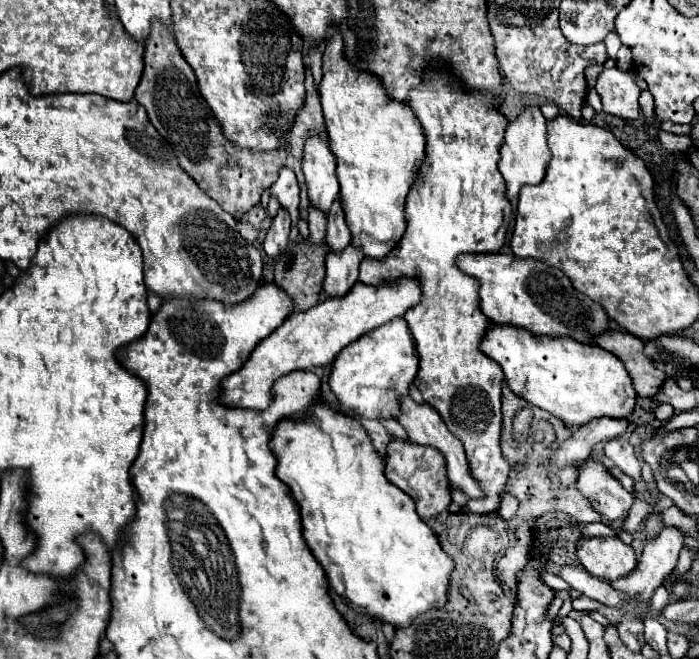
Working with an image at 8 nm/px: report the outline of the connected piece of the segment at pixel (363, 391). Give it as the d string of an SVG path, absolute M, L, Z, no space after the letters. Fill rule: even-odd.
M404 317L394 319L370 333L362 335L358 341L350 343L342 353L338 353L334 361L334 369L330 375L330 387L342 403L344 411L356 411L368 419L380 417L396 417L400 411L398 399L408 395L408 387L412 385L418 373L418 353L413 343L408 325Z

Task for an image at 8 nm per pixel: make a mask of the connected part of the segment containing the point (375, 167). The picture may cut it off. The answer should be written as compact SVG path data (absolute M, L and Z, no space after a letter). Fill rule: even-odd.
M338 29L326 31L324 53L322 53L322 81L318 93L324 111L330 149L338 161L336 175L340 181L342 207L346 213L348 227L352 231L352 245L360 247L364 255L370 259L384 259L390 253L390 249L396 247L396 243L406 231L406 219L404 219L406 195L424 161L426 137L422 133L422 125L414 117L410 105L402 105L400 101L386 97L386 89L382 89L382 81L378 81L378 77L374 77L372 73L362 73L362 69L354 69L346 61L344 41Z

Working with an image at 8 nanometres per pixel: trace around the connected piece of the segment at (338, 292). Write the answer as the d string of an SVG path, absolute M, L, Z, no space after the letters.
M350 245L350 249L344 249L342 253L332 253L328 251L326 255L326 277L324 277L324 291L330 295L330 297L342 297L346 295L352 285L358 281L358 265L362 261L362 251L360 249L354 249Z

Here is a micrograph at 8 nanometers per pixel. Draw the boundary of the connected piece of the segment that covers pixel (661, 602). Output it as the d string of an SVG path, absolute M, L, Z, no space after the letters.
M658 587L658 589L654 591L654 597L652 597L652 615L660 613L660 611L666 607L668 597L670 597L670 593L668 593L666 587Z

